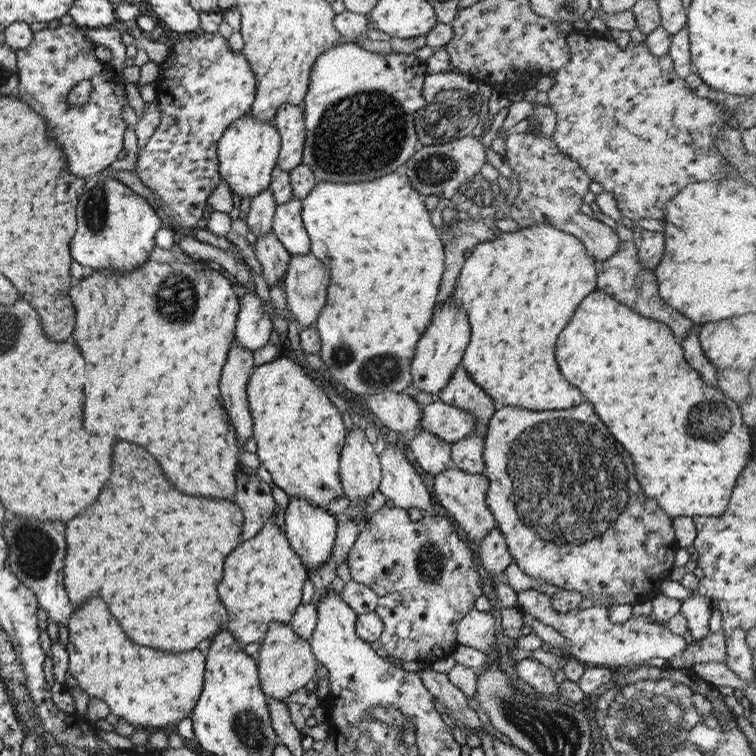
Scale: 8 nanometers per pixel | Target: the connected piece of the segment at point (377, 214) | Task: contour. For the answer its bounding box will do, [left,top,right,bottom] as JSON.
[300,170,444,394]

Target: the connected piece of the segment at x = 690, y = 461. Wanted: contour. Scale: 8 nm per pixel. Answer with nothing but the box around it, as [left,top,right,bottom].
[554,290,753,518]

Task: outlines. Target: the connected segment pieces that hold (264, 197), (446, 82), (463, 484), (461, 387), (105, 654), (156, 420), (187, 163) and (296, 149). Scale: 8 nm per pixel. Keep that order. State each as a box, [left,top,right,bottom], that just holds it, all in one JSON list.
[[242,189,275,238],[421,70,477,100],[433,467,496,540],[438,364,496,435],[66,598,205,729],[69,242,239,498],[133,32,256,233],[272,102,305,172]]

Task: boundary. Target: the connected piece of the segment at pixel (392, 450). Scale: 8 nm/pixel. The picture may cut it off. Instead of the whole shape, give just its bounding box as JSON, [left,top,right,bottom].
[378,445,433,510]

